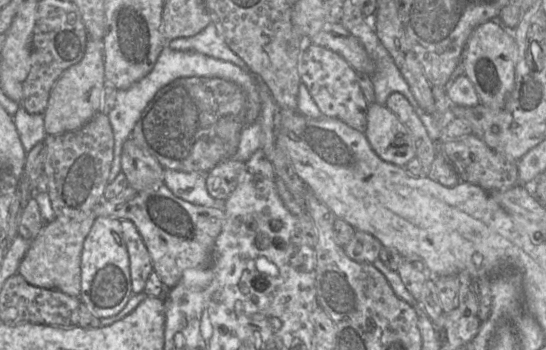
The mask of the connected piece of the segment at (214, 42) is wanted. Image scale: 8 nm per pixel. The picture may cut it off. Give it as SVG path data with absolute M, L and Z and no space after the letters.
M210 23L200 33L192 37L177 38L168 43L172 50L194 51L215 59L231 62L243 70L250 72L247 64L226 44L220 30Z

